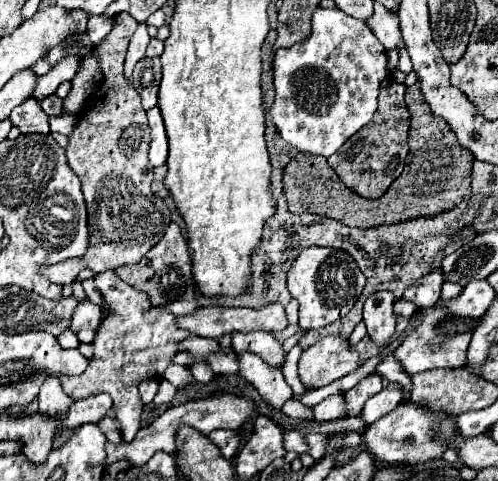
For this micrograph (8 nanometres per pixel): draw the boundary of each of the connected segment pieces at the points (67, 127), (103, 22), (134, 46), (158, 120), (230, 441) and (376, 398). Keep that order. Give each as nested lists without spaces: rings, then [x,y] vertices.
[[[49,117],[49,127],[51,131],[57,131],[57,133],[63,133],[63,135],[69,135],[73,129],[75,129],[75,123],[77,123],[77,117]]]
[[[92,15],[87,23],[87,34],[91,37],[93,45],[97,45],[97,41],[101,41],[101,37],[105,37],[105,33],[109,33],[109,27],[113,27],[113,18]]]
[[[139,23],[135,35],[131,37],[131,43],[129,43],[129,51],[127,51],[127,59],[125,59],[125,77],[131,77],[135,63],[145,57],[145,49],[149,45],[149,39],[151,37],[147,33],[147,25]]]
[[[153,107],[147,111],[149,117],[149,129],[151,129],[151,145],[149,145],[149,161],[153,167],[165,165],[167,161],[167,135],[163,127],[163,117],[159,107]]]
[[[227,429],[225,431],[213,431],[209,435],[209,441],[215,443],[221,449],[221,455],[225,459],[235,457],[237,447],[239,447],[239,435],[237,435],[237,431],[227,431]]]
[[[389,383],[365,403],[365,407],[361,411],[361,419],[367,425],[371,425],[373,421],[377,421],[383,415],[387,415],[389,411],[393,411],[403,399],[405,399],[405,389],[397,383]]]

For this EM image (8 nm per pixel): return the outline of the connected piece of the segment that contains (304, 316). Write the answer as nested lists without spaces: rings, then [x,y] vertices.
[[[307,247],[295,259],[287,273],[287,289],[299,301],[299,327],[319,329],[341,319],[355,305],[357,297],[365,287],[365,275],[357,267],[355,259],[331,247]]]

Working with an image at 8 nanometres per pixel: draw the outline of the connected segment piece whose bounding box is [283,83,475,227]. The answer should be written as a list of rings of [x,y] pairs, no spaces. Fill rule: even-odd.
[[[419,83],[407,87],[405,101],[411,113],[409,129],[409,155],[405,159],[403,173],[379,199],[367,199],[345,187],[325,157],[313,157],[297,153],[283,169],[283,191],[289,211],[315,213],[331,217],[347,227],[381,227],[411,221],[417,217],[435,217],[437,213],[451,211],[471,193],[471,167],[473,153],[459,147],[453,129],[437,115],[431,113],[423,99]]]

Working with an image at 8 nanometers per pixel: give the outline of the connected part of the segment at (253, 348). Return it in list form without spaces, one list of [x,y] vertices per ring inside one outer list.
[[[267,331],[233,333],[233,349],[237,353],[243,353],[243,351],[255,353],[273,367],[283,367],[285,363],[285,353],[281,351],[281,343]]]

